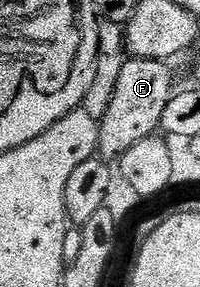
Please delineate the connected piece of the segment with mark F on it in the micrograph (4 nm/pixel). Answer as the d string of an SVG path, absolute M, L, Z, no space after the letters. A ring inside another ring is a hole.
M131 57L121 67L121 76L117 79L117 87L113 87L113 99L109 99L109 109L98 121L99 148L98 152L104 158L118 159L123 156L133 143L141 143L141 139L156 136L160 132L161 115L165 115L165 107L169 103L173 86L171 86L171 68L166 61L154 61L144 57Z

